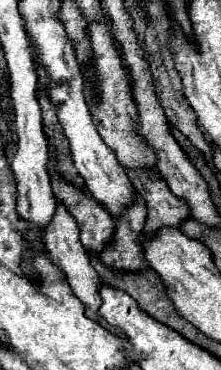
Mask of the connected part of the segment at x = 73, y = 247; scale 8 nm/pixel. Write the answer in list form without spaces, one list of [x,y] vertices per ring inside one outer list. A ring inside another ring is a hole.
[[[61,203],[57,205],[57,211],[55,211],[55,215],[53,215],[53,219],[51,219],[51,223],[49,223],[49,227],[47,227],[43,239],[45,239],[45,249],[47,249],[49,259],[53,259],[53,263],[61,269],[61,273],[65,275],[65,279],[67,279],[71,291],[73,291],[75,297],[85,305],[87,317],[91,317],[91,319],[95,319],[95,321],[101,321],[103,327],[107,327],[113,335],[125,337],[123,331],[119,331],[117,327],[111,327],[105,319],[99,319],[99,307],[101,307],[99,287],[103,285],[103,281],[101,281],[99,273],[91,267],[89,255],[87,255],[87,251],[83,249],[83,245],[81,245],[81,241],[79,241],[79,227],[77,227],[75,219],[69,215],[69,211],[67,211]]]

